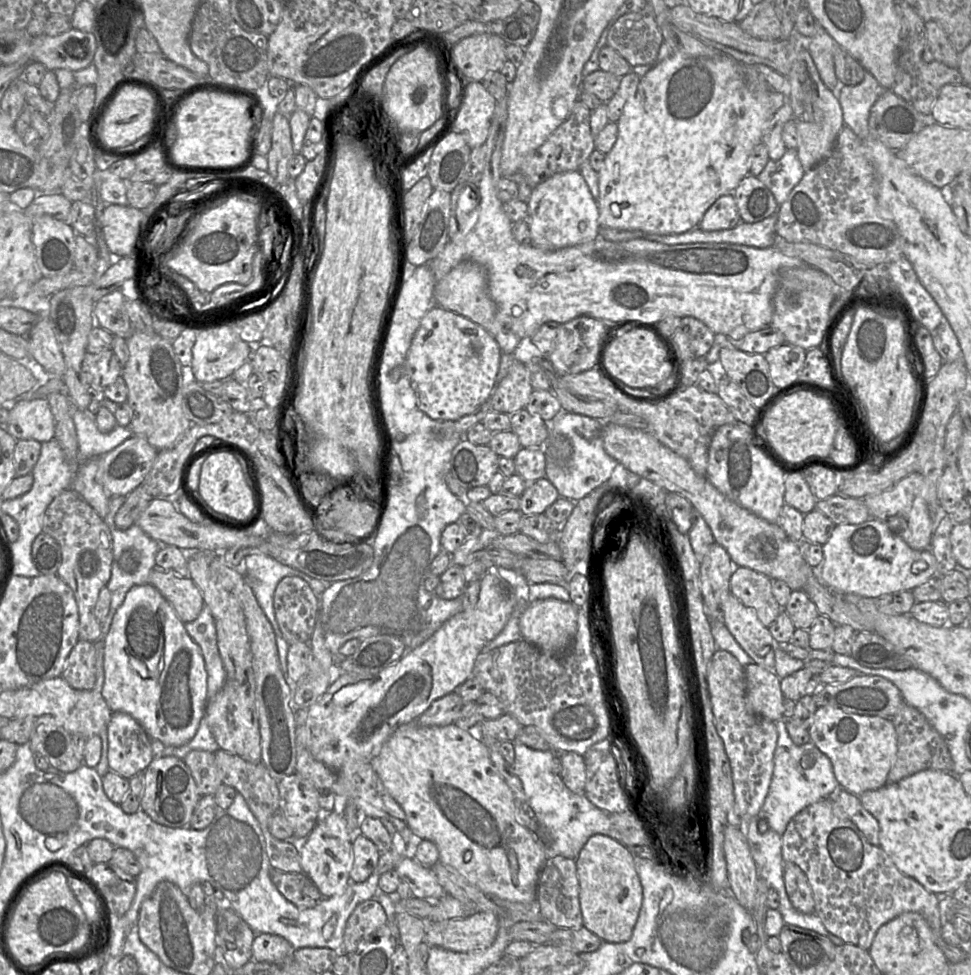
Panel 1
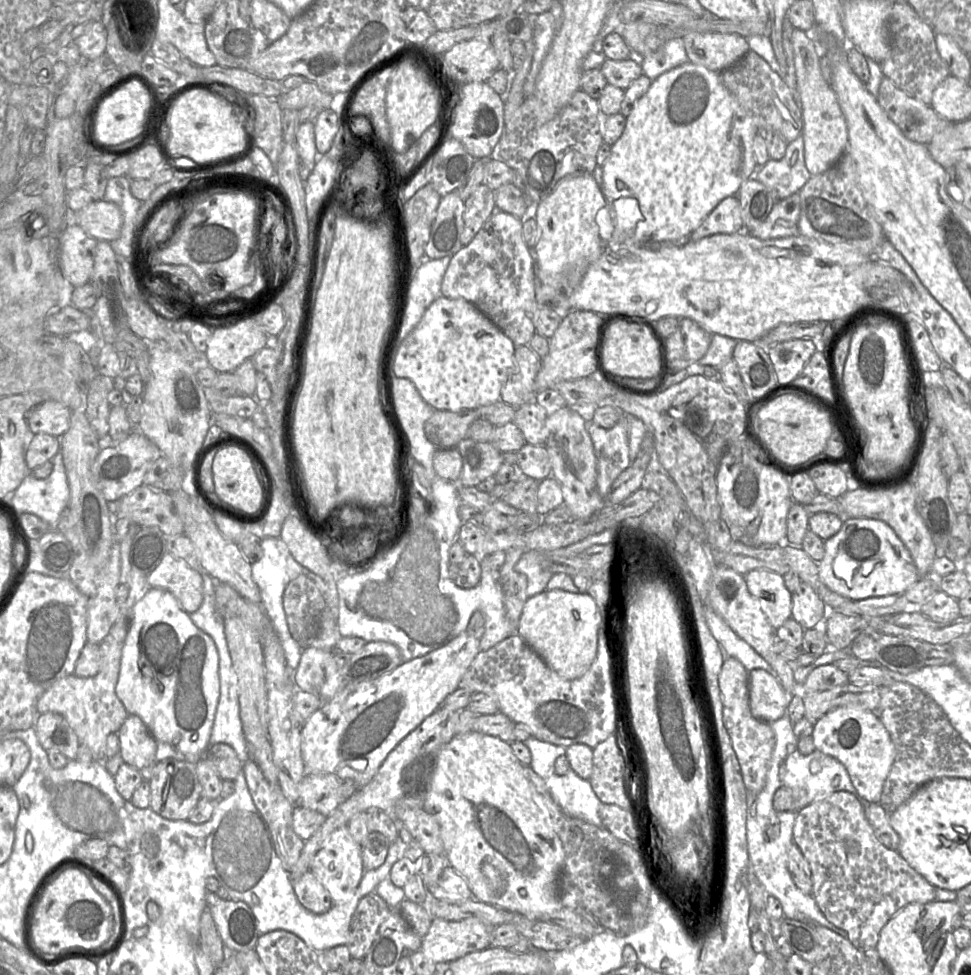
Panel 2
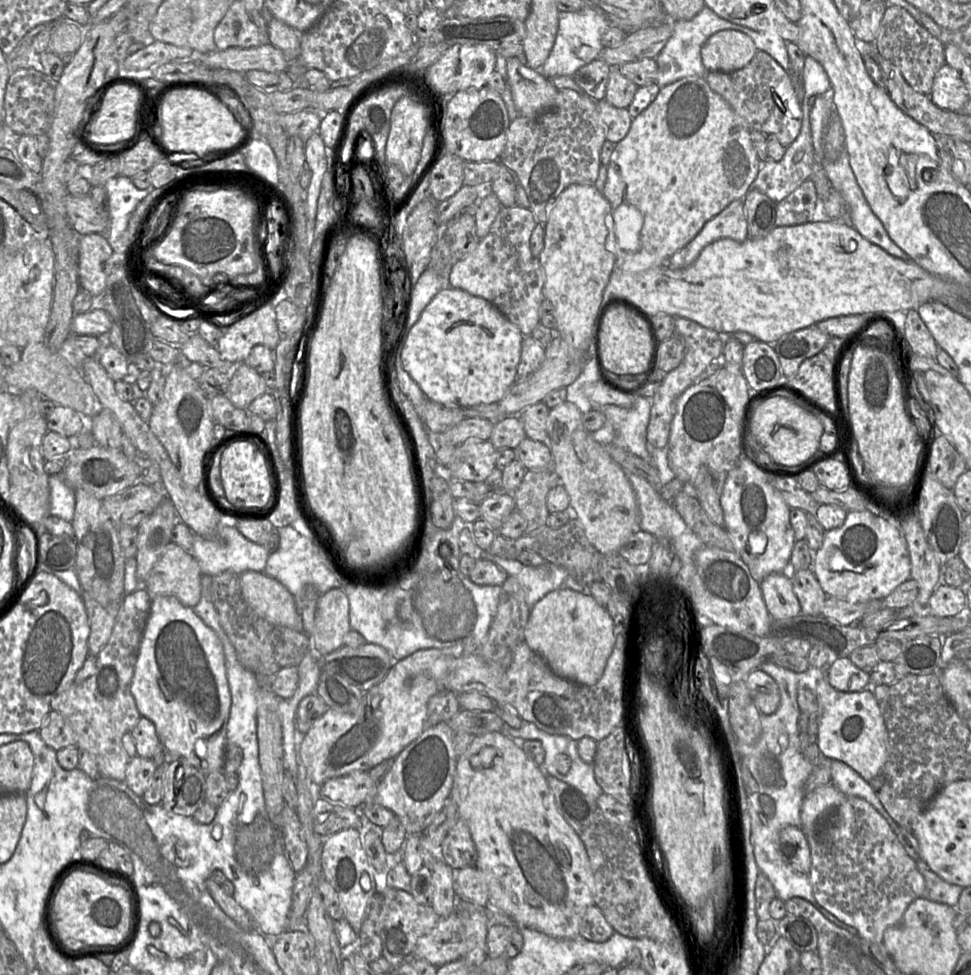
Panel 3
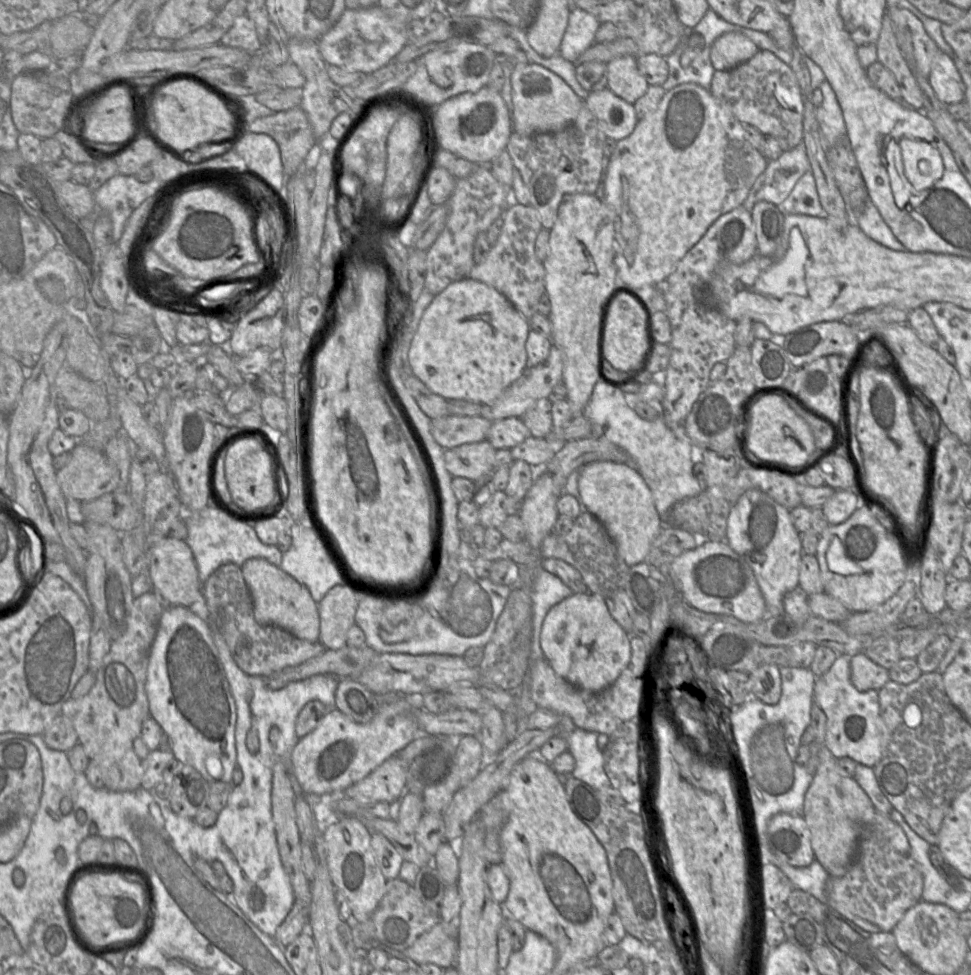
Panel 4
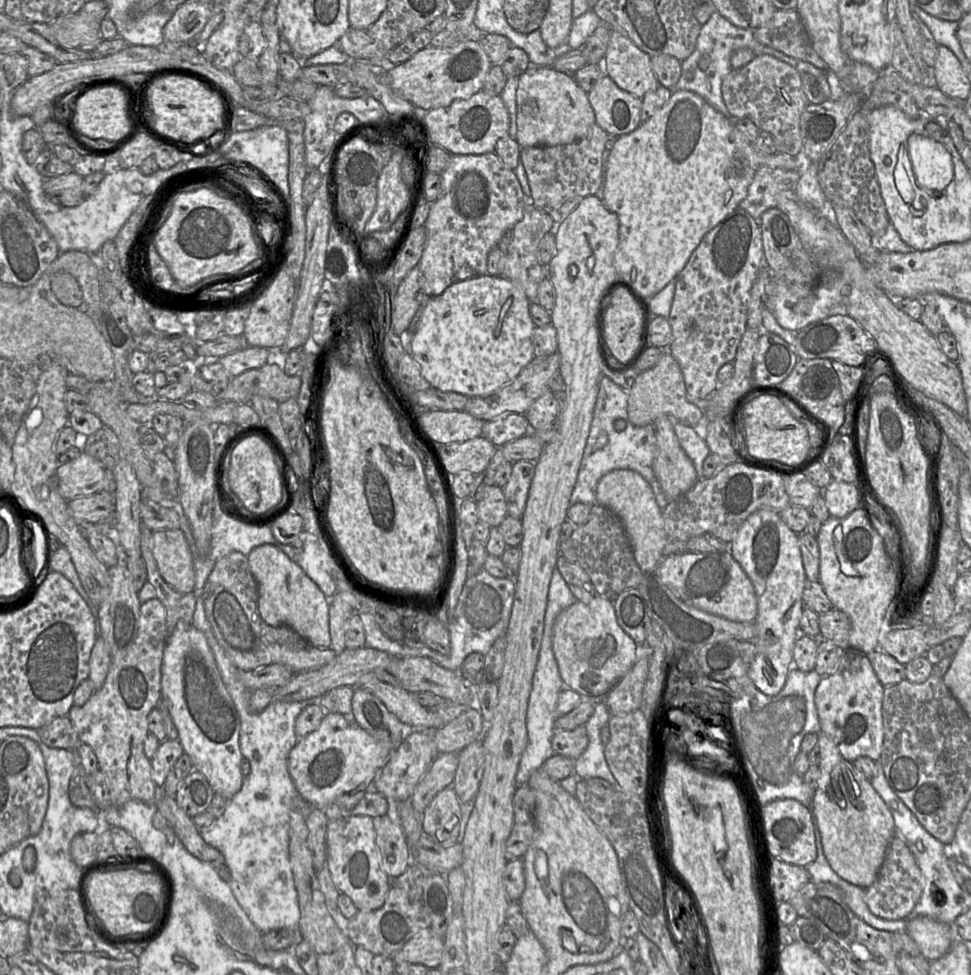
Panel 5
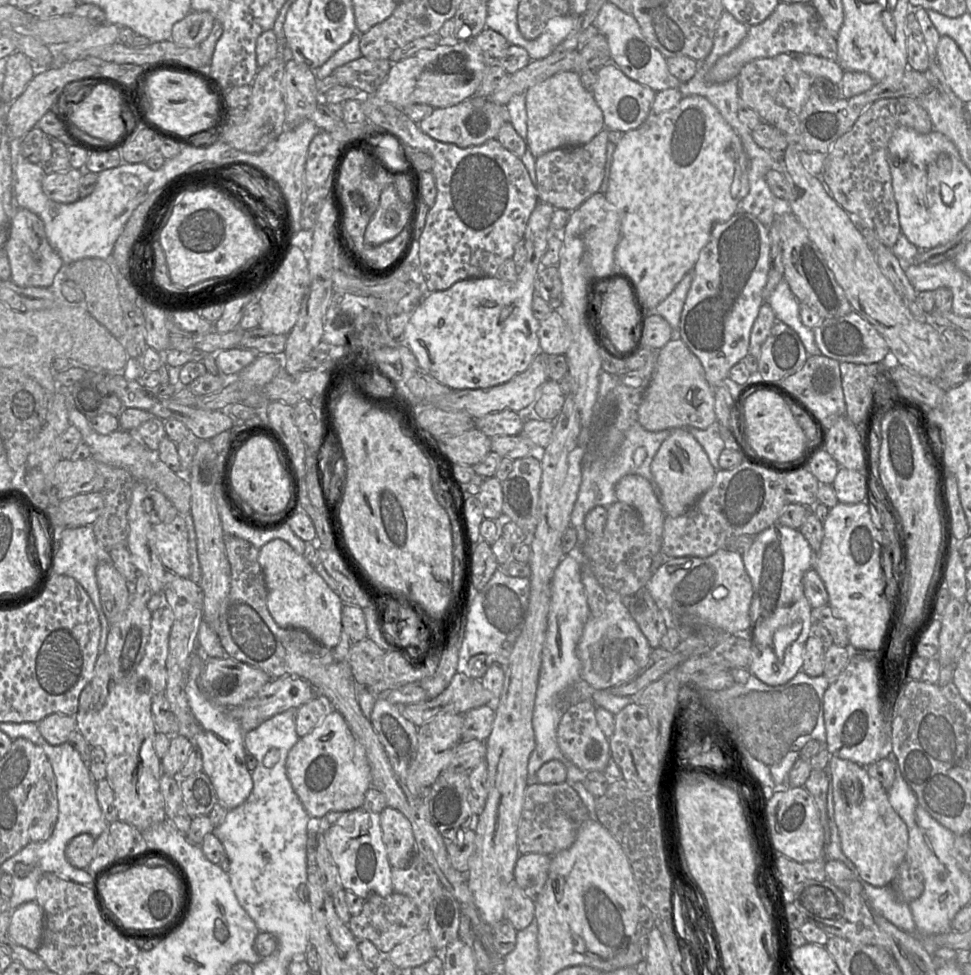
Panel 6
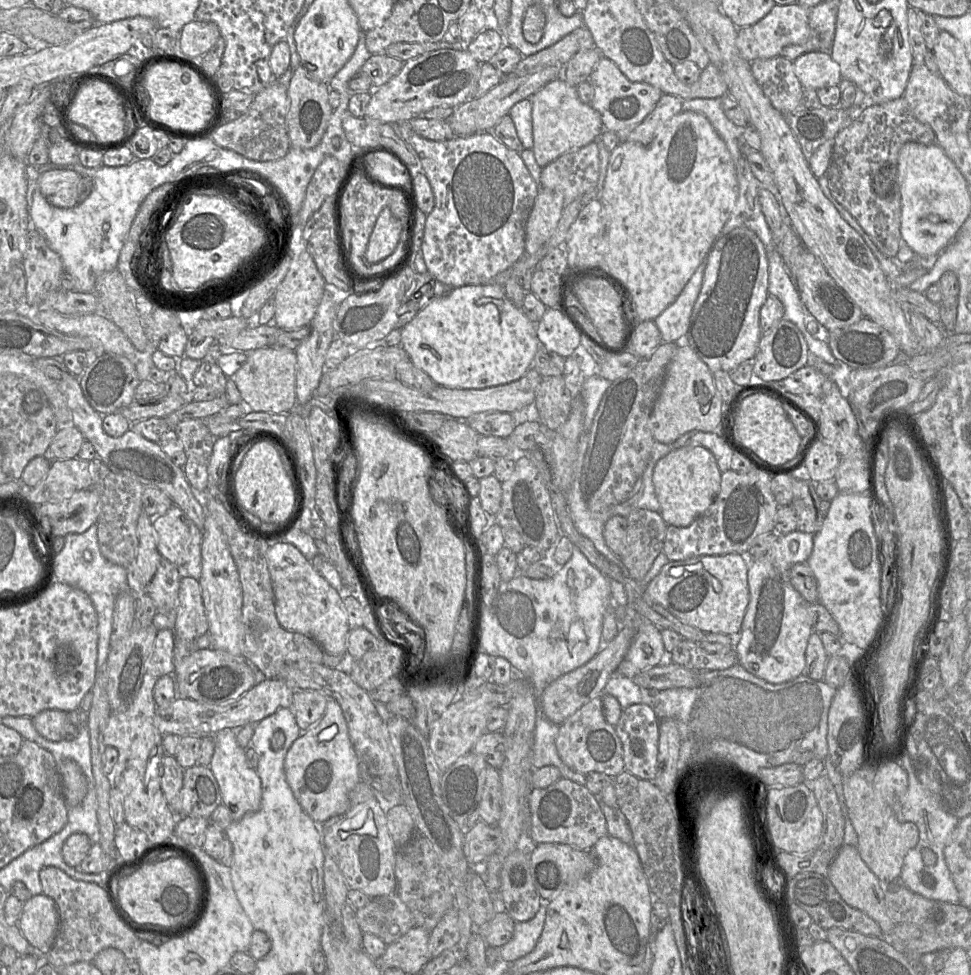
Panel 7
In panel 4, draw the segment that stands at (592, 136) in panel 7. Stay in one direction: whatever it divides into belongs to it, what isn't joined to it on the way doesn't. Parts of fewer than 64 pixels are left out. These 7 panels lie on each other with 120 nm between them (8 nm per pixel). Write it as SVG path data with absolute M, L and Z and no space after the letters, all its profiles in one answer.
M538 64L516 65L511 73L511 85L513 129L522 135L561 131L575 120L584 104L584 100L561 77Z

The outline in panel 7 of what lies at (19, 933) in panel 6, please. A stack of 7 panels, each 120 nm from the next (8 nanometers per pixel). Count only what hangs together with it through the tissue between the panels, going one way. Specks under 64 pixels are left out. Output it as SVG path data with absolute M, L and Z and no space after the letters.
M43 893L32 896L23 903L17 925L39 955L46 955L58 931L59 914L55 902Z

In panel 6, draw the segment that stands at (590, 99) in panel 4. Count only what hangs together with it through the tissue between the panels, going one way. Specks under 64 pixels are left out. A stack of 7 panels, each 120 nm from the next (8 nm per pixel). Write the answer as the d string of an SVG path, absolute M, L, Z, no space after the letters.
M606 63L596 71L597 82L592 95L602 111L604 129L625 133L639 128L650 113L656 92L646 85L631 80L613 64Z

